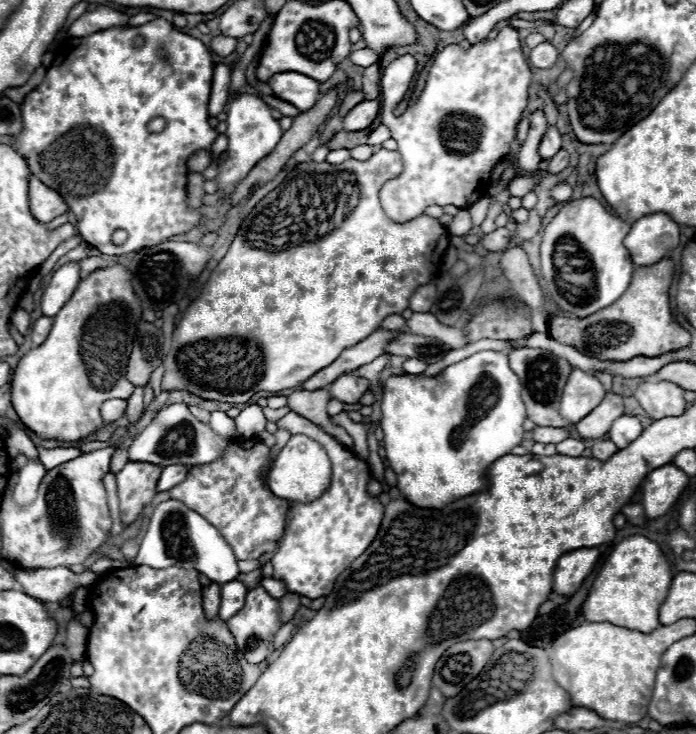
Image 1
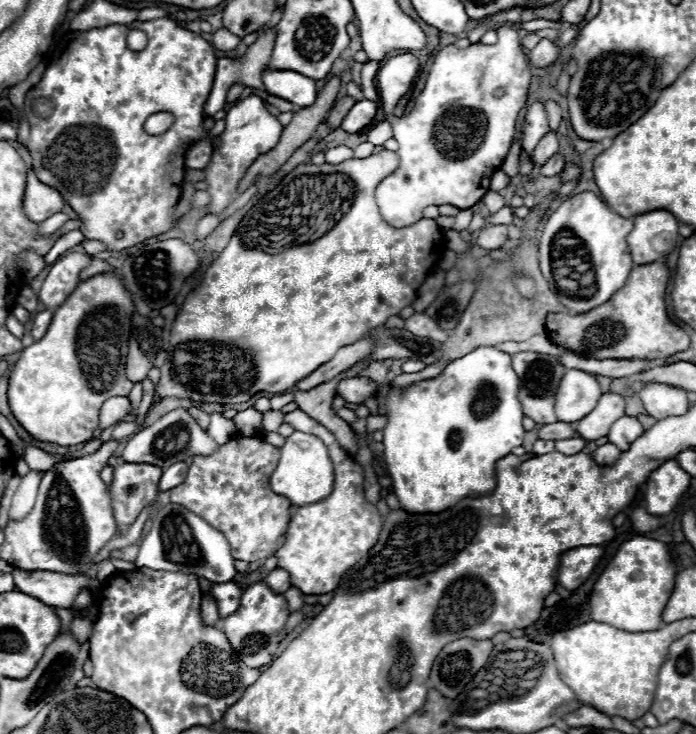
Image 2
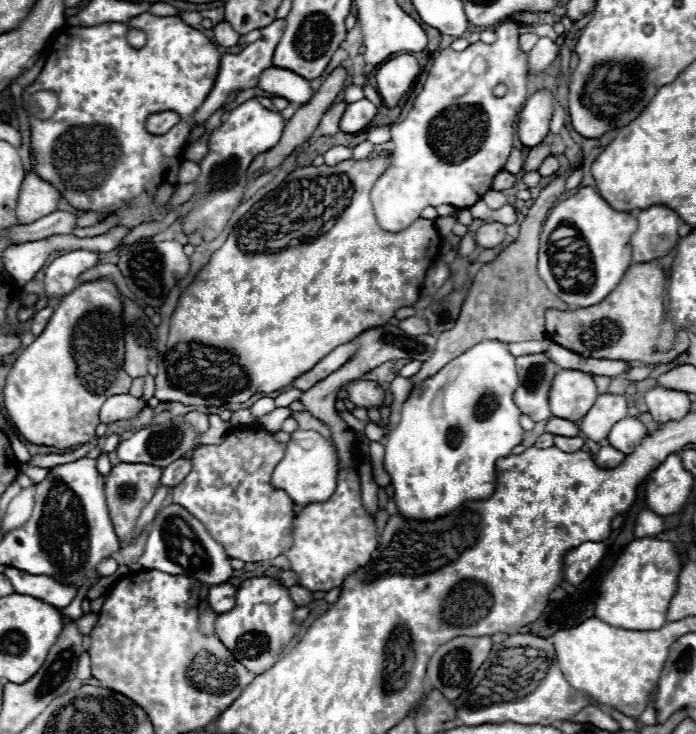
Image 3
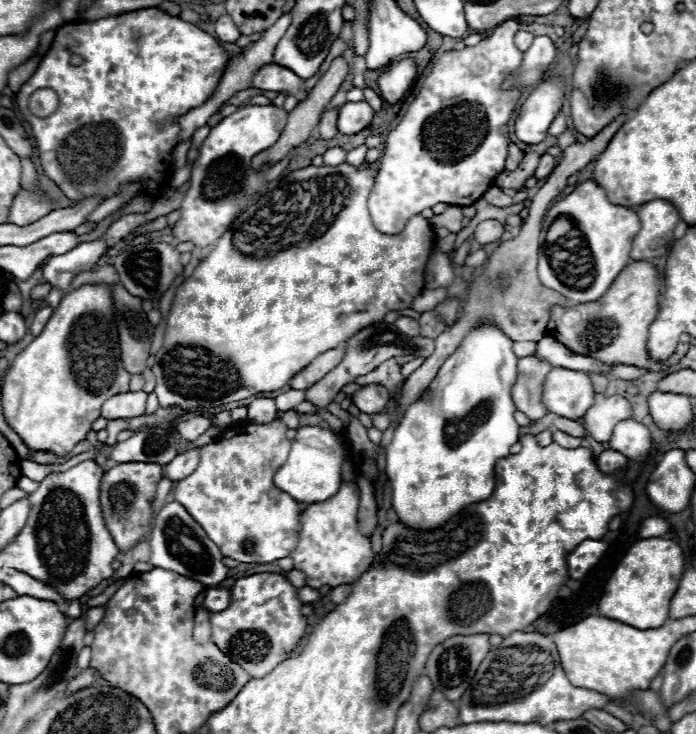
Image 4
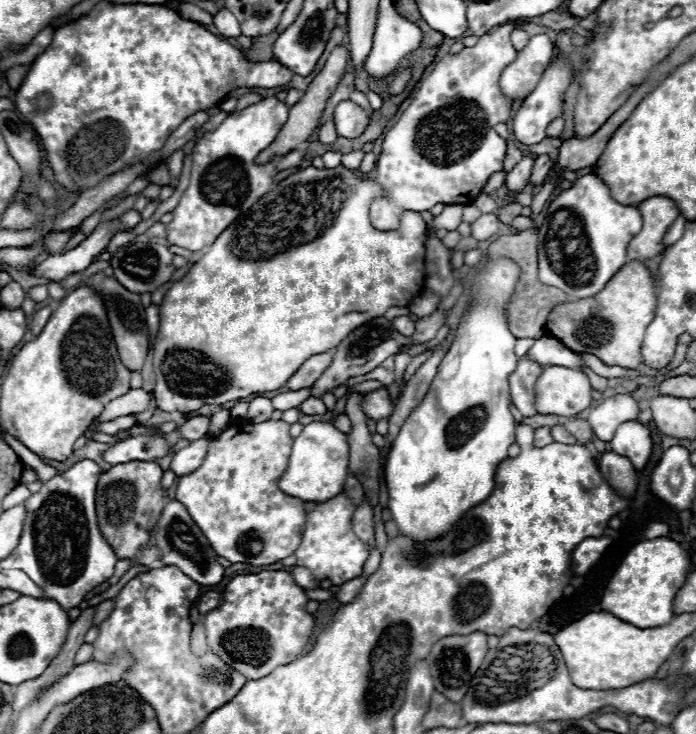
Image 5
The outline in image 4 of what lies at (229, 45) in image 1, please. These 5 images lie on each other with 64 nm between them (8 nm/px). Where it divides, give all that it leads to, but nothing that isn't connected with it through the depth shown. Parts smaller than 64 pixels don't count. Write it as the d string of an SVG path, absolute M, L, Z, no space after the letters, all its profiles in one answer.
M228 14L216 20L216 36L220 42L236 42L238 40L240 32L236 30L236 24L232 22L232 18Z

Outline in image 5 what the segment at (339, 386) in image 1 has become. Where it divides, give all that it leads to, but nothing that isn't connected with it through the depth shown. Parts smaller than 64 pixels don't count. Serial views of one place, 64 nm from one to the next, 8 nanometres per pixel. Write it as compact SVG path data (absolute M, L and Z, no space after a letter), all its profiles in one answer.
M380 388L380 390L372 390L372 392L364 394L362 410L364 410L366 416L370 416L374 420L380 420L380 418L386 418L386 416L392 414L394 402L390 400L388 390L386 388Z

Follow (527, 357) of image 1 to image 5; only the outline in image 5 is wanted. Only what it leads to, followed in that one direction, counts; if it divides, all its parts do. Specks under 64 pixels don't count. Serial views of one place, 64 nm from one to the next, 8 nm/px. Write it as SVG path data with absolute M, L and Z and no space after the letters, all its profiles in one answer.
M522 358L510 376L510 398L512 404L524 414L524 416L536 416L536 380L544 372L544 366L530 358Z

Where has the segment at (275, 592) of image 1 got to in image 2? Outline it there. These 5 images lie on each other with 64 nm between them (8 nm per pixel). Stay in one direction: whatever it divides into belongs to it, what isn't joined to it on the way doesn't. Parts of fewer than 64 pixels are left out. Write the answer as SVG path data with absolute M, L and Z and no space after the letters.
M272 570L266 578L264 578L264 582L268 584L268 588L272 590L272 592L276 592L276 594L284 594L288 588L290 588L290 576L284 572L284 570Z

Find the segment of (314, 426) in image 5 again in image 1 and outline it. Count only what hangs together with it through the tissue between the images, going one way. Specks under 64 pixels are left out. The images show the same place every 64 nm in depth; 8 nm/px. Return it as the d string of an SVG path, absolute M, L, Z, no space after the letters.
M298 434L288 440L288 444L282 448L278 458L274 460L274 466L268 472L268 488L278 498L310 502L310 500L316 500L328 488L330 476L332 476L332 468L324 448L318 442L310 440L308 436Z

